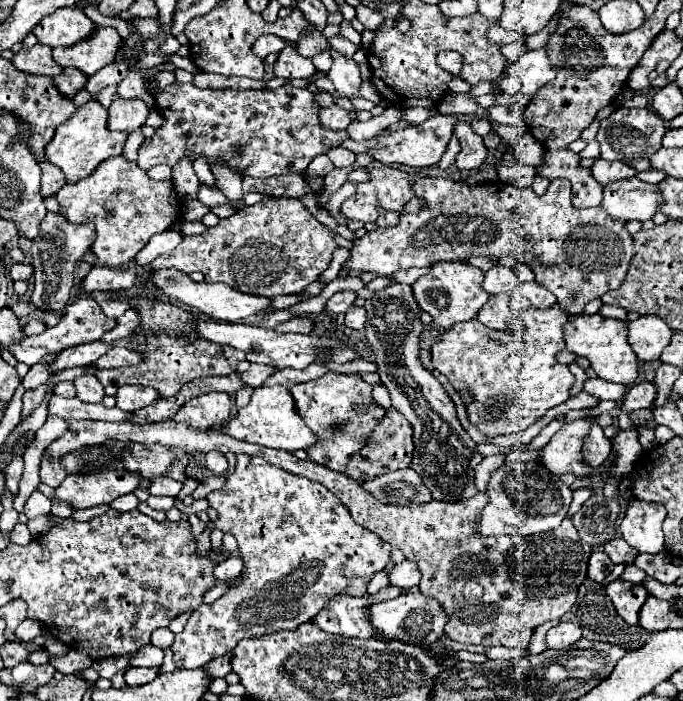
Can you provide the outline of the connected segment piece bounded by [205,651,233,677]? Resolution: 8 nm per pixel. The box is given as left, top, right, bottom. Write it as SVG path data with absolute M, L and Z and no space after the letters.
M233 651L217 657L209 665L205 665L205 669L207 669L207 673L215 673L215 677L225 677L231 671L231 659L233 659Z

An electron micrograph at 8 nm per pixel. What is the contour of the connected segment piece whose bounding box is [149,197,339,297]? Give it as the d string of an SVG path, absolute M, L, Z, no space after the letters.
M269 197L247 209L235 211L201 235L183 237L171 253L159 255L149 267L153 271L201 271L207 283L227 283L243 293L275 297L299 293L313 283L329 267L337 247L331 231L311 215L301 199Z

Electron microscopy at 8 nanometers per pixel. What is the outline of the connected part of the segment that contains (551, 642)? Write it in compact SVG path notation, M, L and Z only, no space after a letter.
M559 623L547 633L547 645L551 649L567 649L583 637L583 631L575 623Z

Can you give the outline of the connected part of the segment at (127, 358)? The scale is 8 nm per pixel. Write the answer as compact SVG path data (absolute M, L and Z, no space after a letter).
M115 347L115 349L109 349L107 355L103 355L95 367L97 369L109 369L109 367L123 367L123 365L137 365L141 363L141 355L135 353L135 351L129 351L125 347Z

